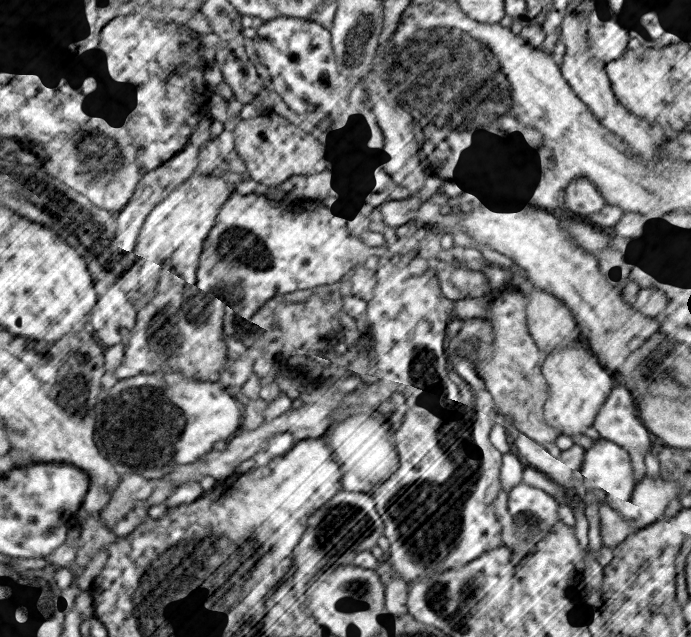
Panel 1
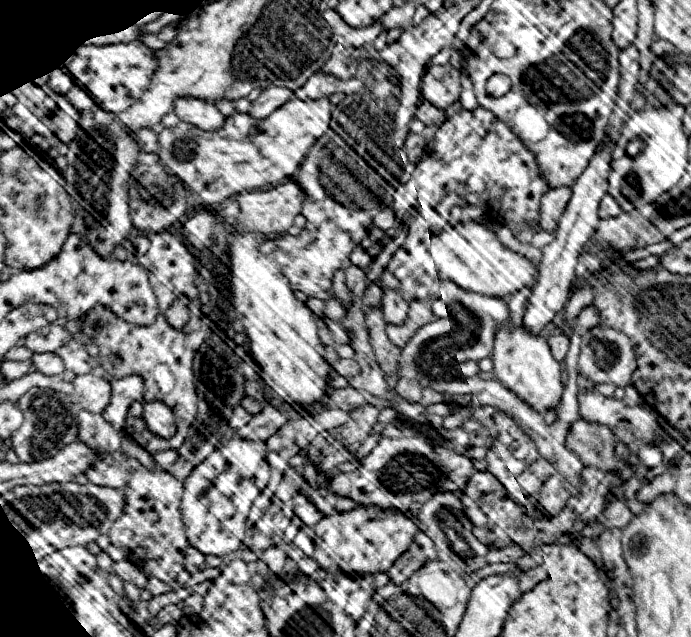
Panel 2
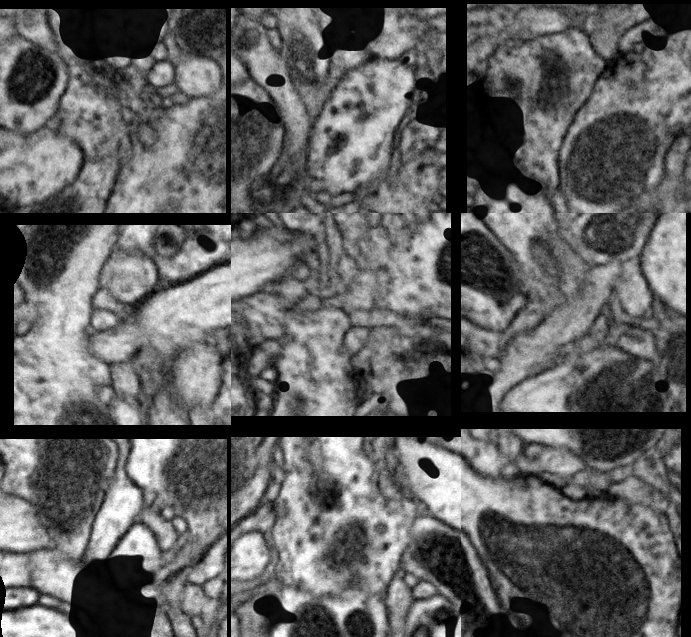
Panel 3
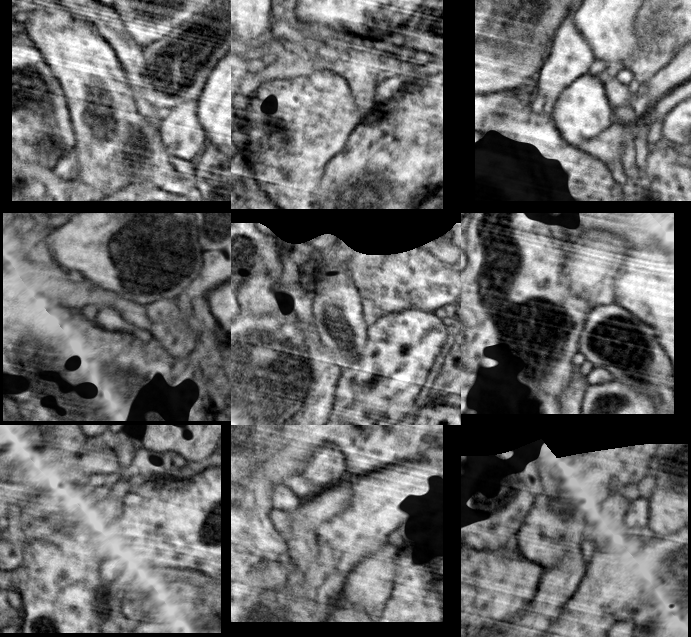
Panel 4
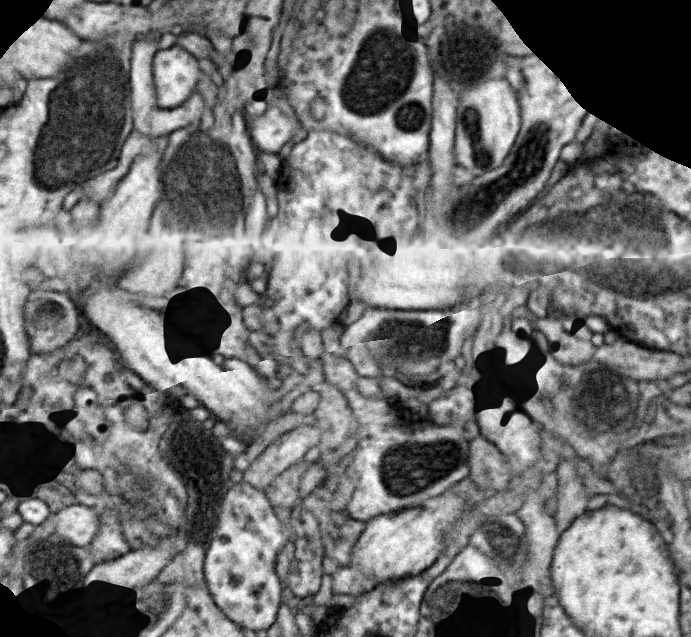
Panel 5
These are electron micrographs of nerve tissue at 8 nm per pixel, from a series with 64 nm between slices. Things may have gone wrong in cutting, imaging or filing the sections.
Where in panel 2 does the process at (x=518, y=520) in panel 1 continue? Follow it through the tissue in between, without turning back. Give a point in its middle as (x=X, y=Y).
(x=441, y=87)

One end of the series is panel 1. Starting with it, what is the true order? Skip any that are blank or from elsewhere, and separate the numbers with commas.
1, 4, 3, 5, 2

